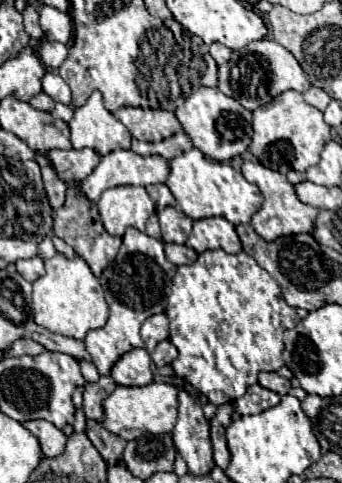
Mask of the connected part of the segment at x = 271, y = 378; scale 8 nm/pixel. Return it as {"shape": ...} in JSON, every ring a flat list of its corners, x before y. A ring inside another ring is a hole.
{"shape":[[262,372,260,374,260,386,264,386,264,388,268,388,268,390,280,394,280,396,284,396,290,390,290,380,278,376,276,372]]}

